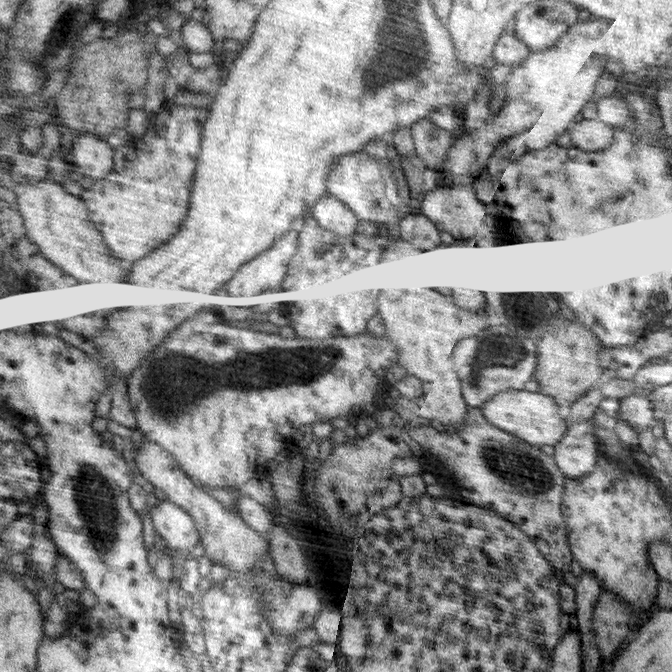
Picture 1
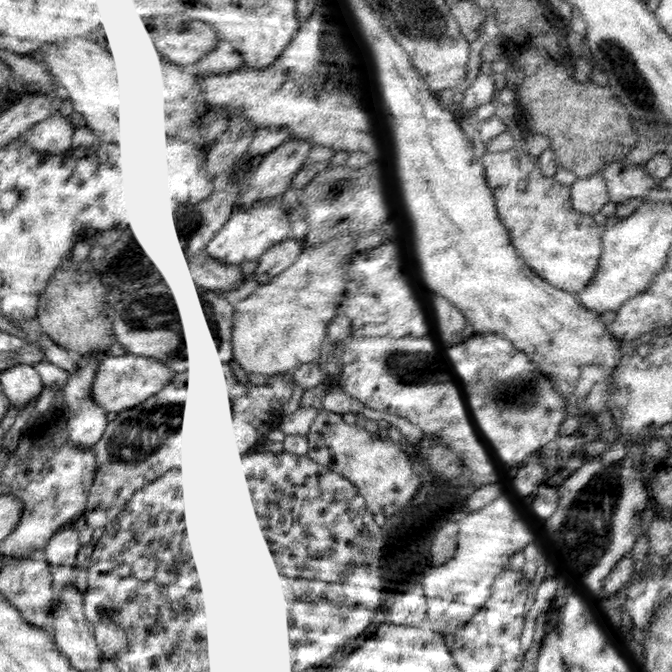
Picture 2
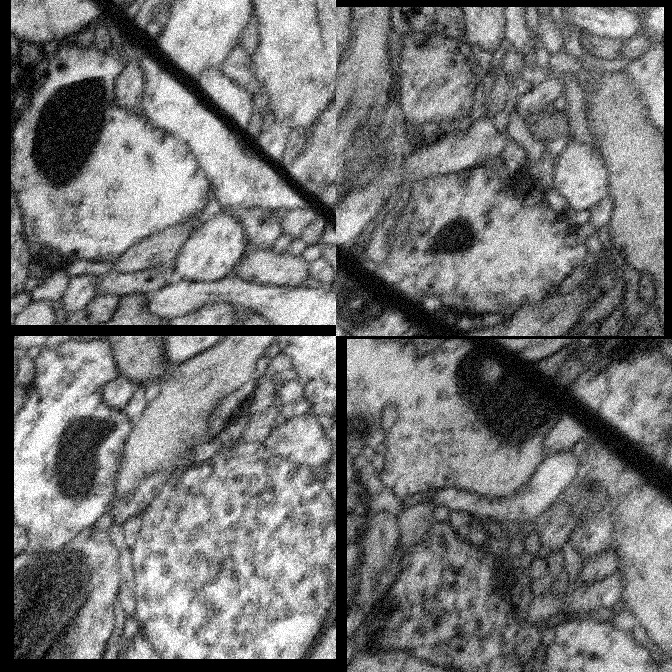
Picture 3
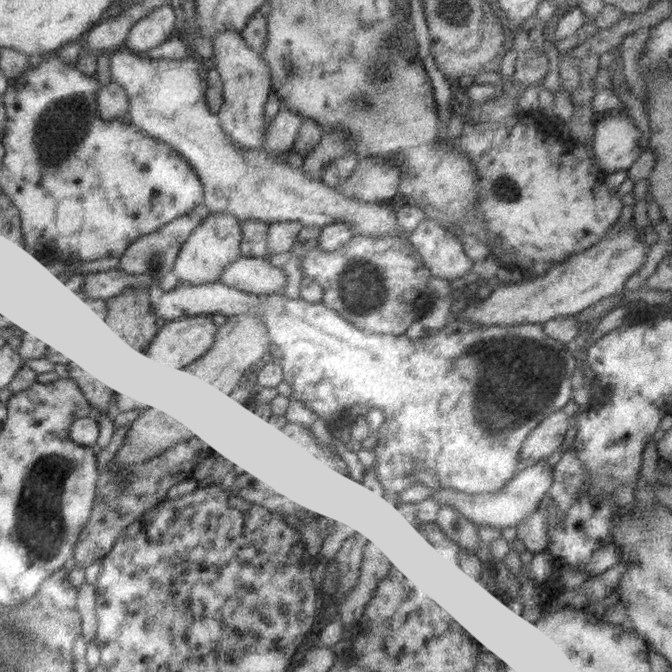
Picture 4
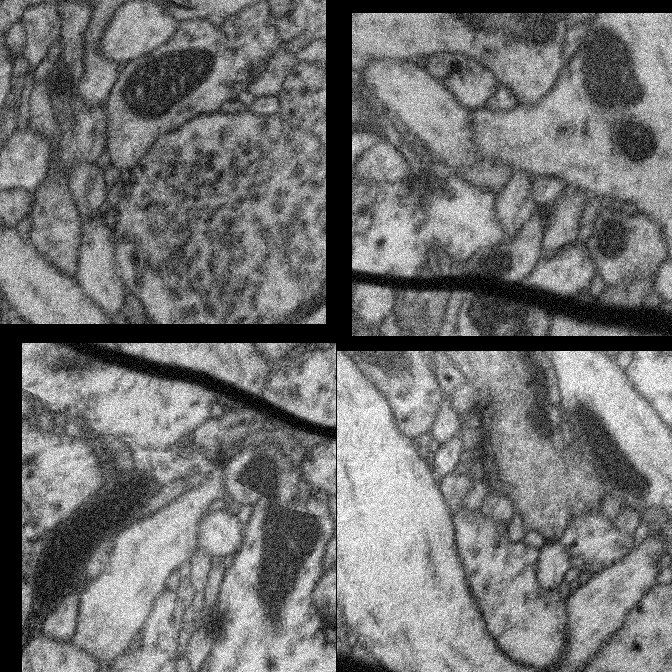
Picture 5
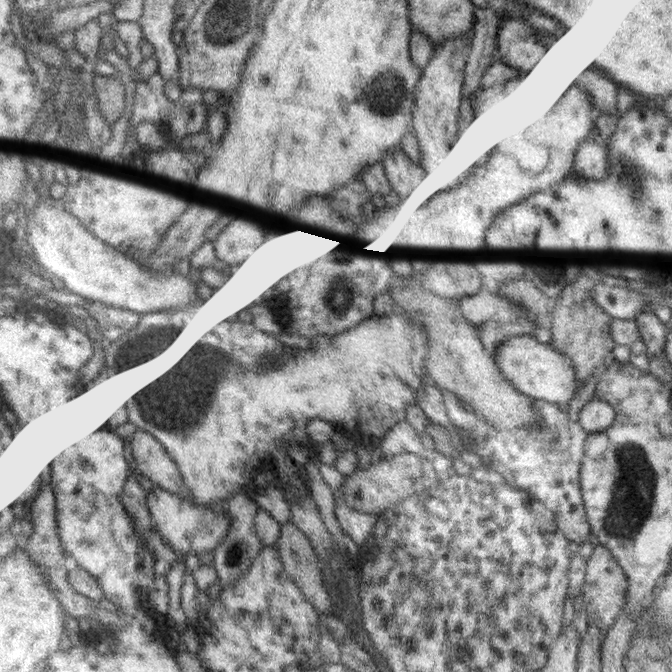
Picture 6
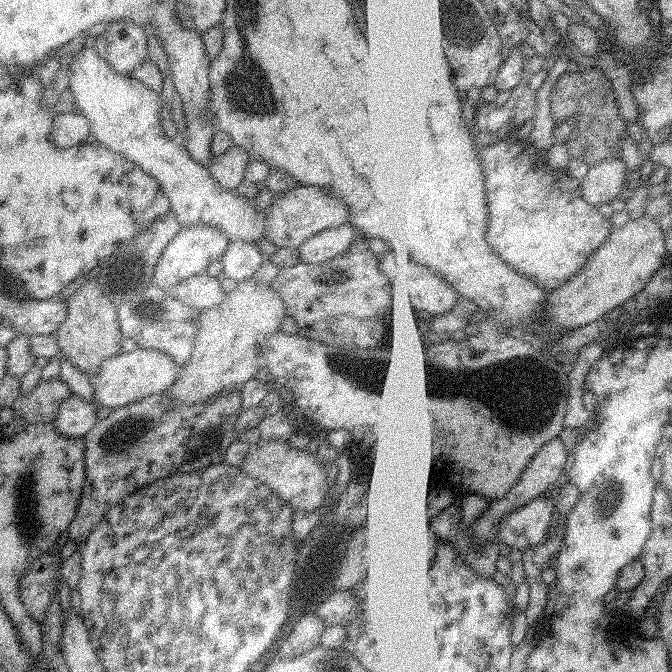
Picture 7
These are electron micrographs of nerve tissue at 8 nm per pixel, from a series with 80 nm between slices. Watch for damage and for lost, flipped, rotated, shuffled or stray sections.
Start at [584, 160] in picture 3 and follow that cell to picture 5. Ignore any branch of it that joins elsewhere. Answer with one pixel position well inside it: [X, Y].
[554, 562]

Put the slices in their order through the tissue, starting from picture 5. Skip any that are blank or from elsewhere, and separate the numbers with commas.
5, 2, 1, 7, 6, 4, 3

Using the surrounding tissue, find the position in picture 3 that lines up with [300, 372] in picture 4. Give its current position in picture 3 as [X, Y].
[315, 360]

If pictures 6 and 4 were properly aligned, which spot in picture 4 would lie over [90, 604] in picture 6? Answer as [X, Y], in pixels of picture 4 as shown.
[607, 577]

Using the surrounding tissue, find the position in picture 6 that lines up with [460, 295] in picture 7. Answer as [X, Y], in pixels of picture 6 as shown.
[209, 252]

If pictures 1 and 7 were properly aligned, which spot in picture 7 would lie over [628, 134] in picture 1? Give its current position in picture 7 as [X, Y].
[25, 131]

